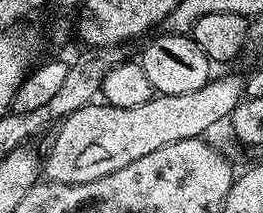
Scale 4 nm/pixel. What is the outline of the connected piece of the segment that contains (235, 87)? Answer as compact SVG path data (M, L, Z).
M227 73L224 77L218 77L207 81L205 87L197 87L197 91L185 91L185 95L160 93L137 107L113 107L106 103L92 103L73 111L54 126L50 134L51 142L47 145L47 154L42 154L41 169L46 180L57 183L91 183L93 179L113 175L113 171L121 171L121 167L129 167L129 163L137 163L137 159L150 155L169 143L207 135L218 121L226 122L245 97L242 76Z

